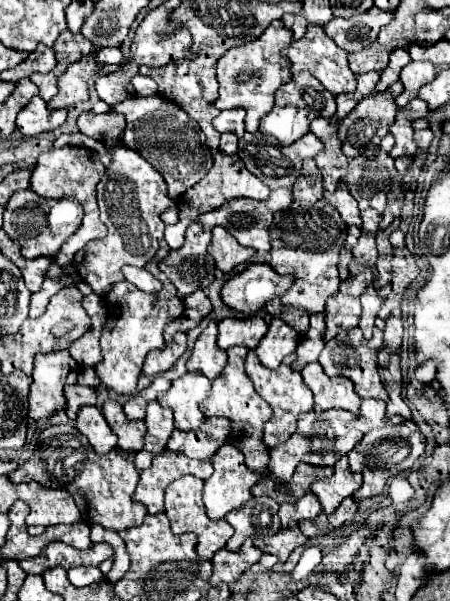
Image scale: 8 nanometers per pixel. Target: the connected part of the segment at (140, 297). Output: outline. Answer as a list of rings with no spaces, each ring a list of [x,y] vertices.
[[[160,250],[148,264],[146,270],[150,274],[154,274],[160,282],[162,282],[162,290],[148,294],[148,292],[140,292],[134,284],[130,282],[118,282],[114,284],[112,292],[104,298],[106,308],[108,308],[108,320],[104,324],[102,330],[102,352],[104,352],[104,360],[96,366],[96,374],[102,380],[102,384],[106,388],[112,388],[120,394],[130,394],[136,390],[136,382],[138,376],[142,372],[142,362],[146,358],[146,354],[154,348],[162,348],[164,346],[164,326],[168,326],[170,322],[174,322],[182,310],[184,310],[184,302],[176,296],[176,288],[174,284],[166,278],[166,274],[158,268],[160,260],[166,256],[166,250]]]

